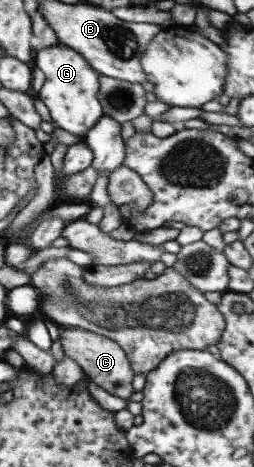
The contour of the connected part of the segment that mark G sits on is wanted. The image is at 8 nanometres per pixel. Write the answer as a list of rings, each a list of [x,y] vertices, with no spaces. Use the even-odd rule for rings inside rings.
[[[64,44],[39,50],[36,53],[36,67],[46,75],[46,82],[35,97],[50,110],[55,125],[77,136],[86,135],[103,116],[102,105],[97,97],[99,74],[82,55]]]

